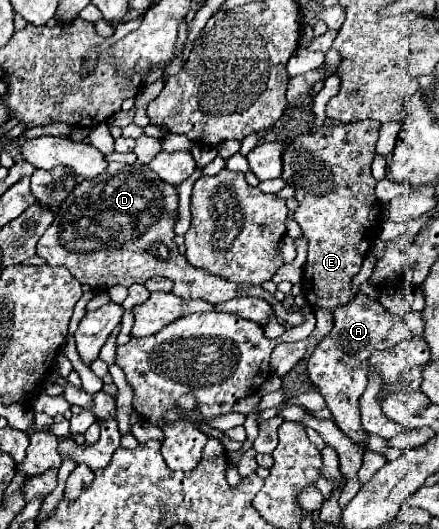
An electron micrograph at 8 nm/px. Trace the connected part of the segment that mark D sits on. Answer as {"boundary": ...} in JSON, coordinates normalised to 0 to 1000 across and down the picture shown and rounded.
{"boundary":[[[248,306],[244,325],[212,340],[180,344],[148,382],[125,397],[121,423],[84,457],[84,480],[103,488],[112,503],[153,503],[185,537],[203,537],[207,544],[244,544],[257,537],[294,544],[308,533],[330,537],[349,522],[376,522],[394,529],[394,556],[412,563],[462,563],[472,571],[503,575],[567,556],[608,567],[631,601],[651,614],[677,616],[688,611],[686,590],[658,592],[640,571],[595,541],[544,544],[540,537],[503,529],[503,522],[481,522],[481,514],[453,514],[453,507],[435,507],[394,457],[403,378],[399,352],[362,340],[335,310],[308,306],[294,314],[276,306]]]}

